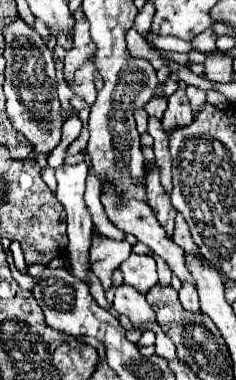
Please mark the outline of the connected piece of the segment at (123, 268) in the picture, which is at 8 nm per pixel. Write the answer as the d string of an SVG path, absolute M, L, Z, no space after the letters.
M130 254L128 260L120 264L120 272L124 276L124 282L134 286L142 294L146 294L152 286L158 284L156 260L152 256Z

